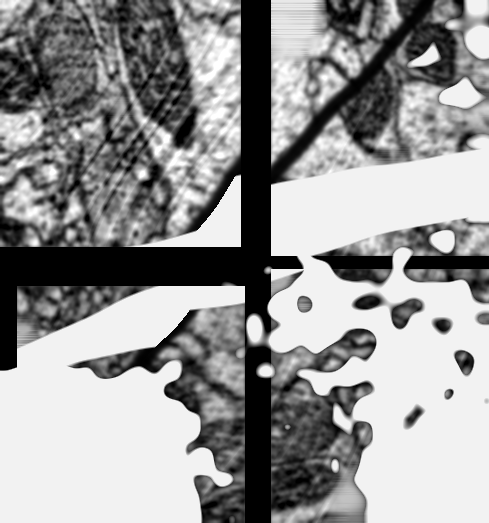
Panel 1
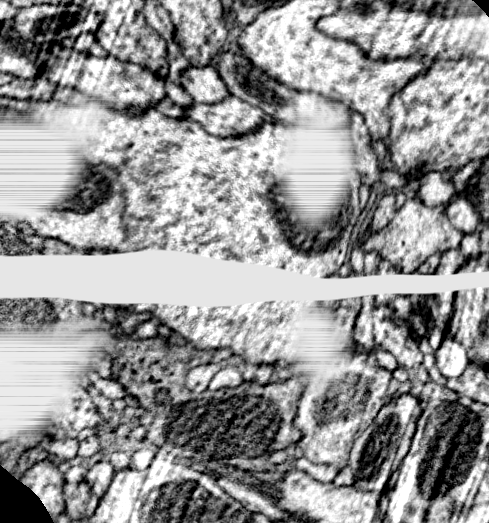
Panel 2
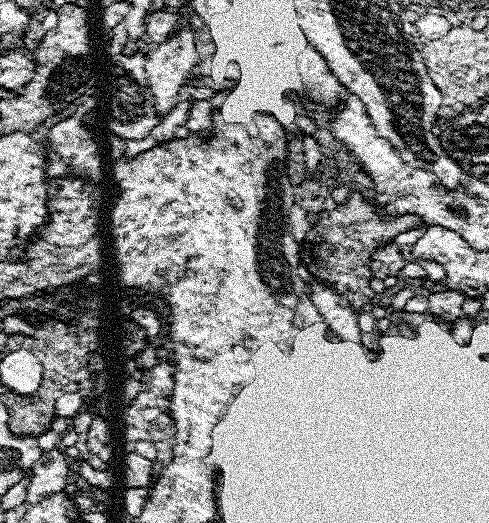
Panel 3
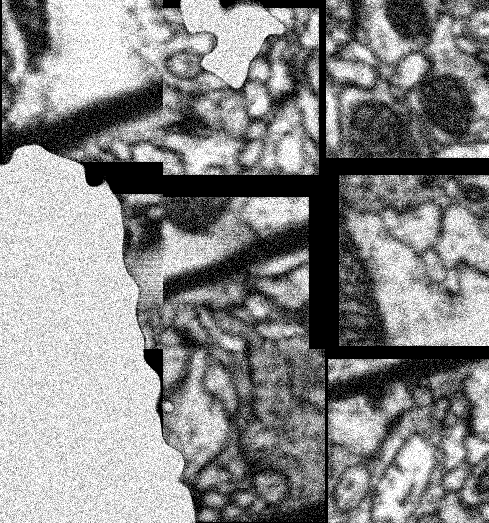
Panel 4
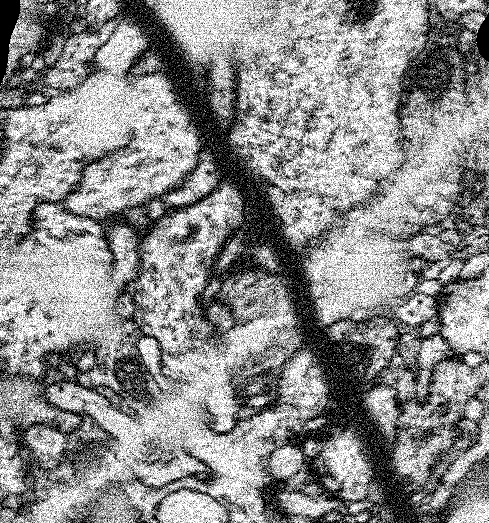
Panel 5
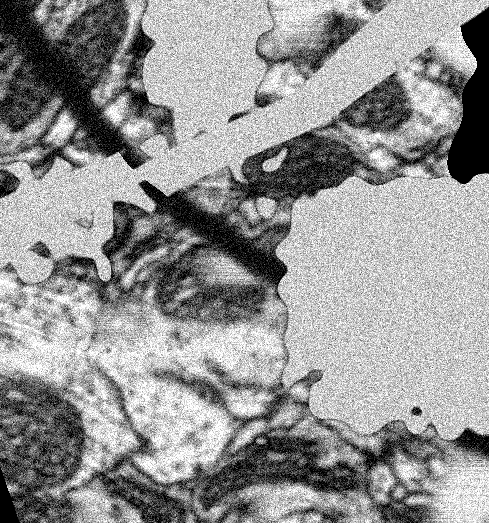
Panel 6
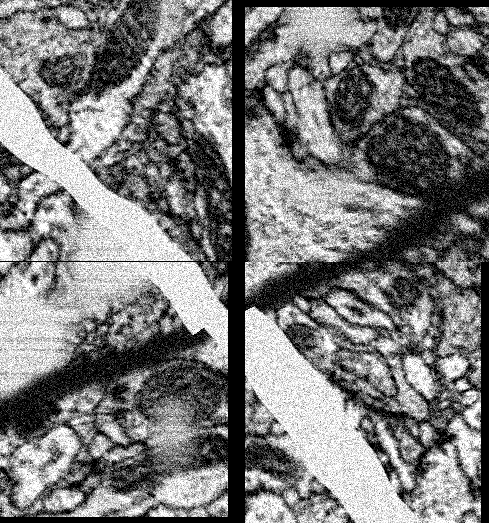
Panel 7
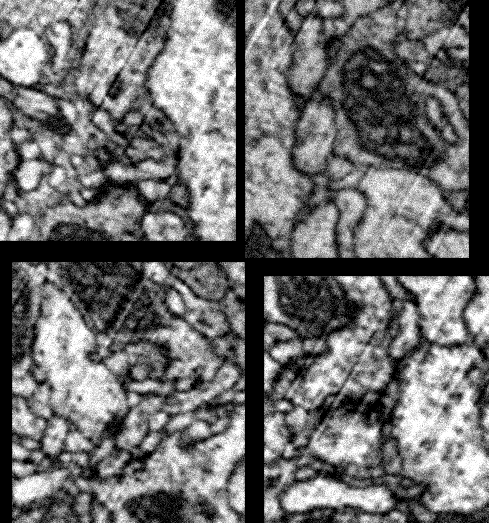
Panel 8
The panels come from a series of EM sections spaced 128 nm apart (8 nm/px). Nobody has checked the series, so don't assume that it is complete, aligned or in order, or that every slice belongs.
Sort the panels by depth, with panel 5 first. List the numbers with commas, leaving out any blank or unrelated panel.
5, 8, 6, 2, 1, 4, 7, 3

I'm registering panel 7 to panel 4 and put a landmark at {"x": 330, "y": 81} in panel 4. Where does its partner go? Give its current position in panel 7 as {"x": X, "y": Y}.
{"x": 337, "y": 116}

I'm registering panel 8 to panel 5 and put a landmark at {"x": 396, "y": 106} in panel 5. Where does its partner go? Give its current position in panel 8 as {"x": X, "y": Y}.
{"x": 162, "y": 28}

